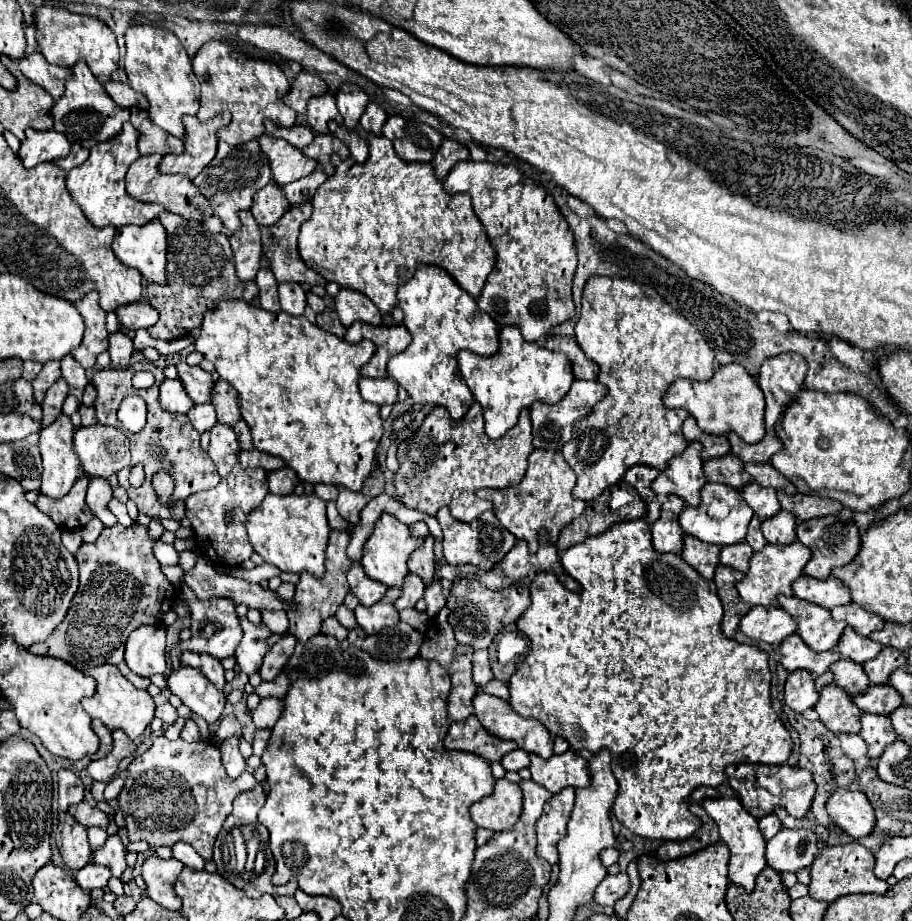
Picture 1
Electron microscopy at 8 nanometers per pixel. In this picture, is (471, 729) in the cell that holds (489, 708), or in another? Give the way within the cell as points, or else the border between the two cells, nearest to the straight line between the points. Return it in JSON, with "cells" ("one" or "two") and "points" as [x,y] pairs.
{"cells":"two","points":[[473,715],[478,718],[480,724],[490,734],[494,734],[494,736],[504,740],[513,740],[518,745],[518,748]]}

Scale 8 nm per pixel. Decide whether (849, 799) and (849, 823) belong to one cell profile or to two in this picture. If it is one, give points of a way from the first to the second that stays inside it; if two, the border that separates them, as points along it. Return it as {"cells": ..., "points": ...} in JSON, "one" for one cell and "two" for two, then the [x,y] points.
{"cells":"one","points":[[849,811],[843,820]]}

